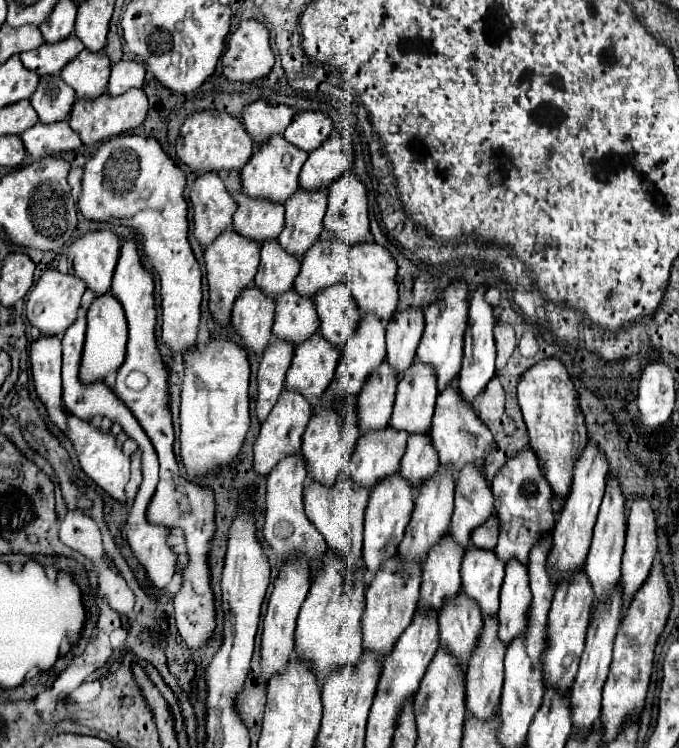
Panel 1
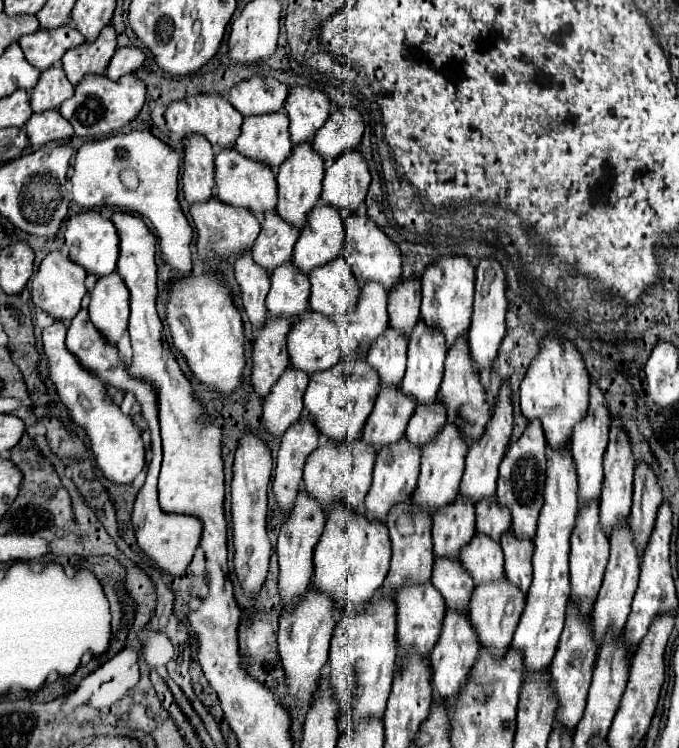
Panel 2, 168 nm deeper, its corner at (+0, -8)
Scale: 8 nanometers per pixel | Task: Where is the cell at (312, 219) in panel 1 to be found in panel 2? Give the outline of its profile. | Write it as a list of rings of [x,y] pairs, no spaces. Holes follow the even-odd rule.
[[[310,143],[296,145],[292,149],[292,155],[282,163],[282,167],[278,169],[278,175],[276,175],[276,183],[278,183],[278,209],[276,211],[286,223],[290,223],[290,227],[296,227],[298,231],[302,231],[306,227],[310,211],[320,201],[322,179],[324,179],[322,157],[312,151]]]

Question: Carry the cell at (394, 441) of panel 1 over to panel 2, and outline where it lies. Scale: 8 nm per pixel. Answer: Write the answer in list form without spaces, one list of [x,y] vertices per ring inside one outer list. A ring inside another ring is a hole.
[[[382,389],[376,397],[374,409],[362,429],[362,441],[376,453],[394,445],[406,433],[406,425],[414,413],[414,399],[402,395],[400,389]]]

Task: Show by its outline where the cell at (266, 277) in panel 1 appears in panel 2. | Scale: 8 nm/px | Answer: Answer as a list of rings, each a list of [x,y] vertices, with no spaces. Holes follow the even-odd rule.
[[[266,213],[262,231],[252,247],[252,257],[254,261],[266,269],[268,275],[280,265],[286,265],[286,261],[292,261],[292,251],[294,243],[298,241],[300,231],[278,219],[278,213]]]

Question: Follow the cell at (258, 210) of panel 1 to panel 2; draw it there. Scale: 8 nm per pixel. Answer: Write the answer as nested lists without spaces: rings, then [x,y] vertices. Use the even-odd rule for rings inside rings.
[[[224,149],[216,153],[216,195],[222,203],[232,205],[232,207],[242,207],[248,209],[254,217],[262,219],[268,211],[276,209],[278,203],[278,191],[276,191],[276,175],[270,171],[270,167],[246,159],[238,155],[234,149]]]

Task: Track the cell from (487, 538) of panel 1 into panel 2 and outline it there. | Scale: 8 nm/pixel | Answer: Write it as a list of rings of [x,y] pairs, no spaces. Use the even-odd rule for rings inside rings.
[[[484,499],[482,503],[476,505],[476,533],[500,541],[508,529],[510,529],[510,513],[506,509],[500,509],[496,499]]]

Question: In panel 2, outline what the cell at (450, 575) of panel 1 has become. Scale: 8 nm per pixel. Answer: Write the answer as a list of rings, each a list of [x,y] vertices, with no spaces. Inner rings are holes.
[[[458,497],[454,505],[444,507],[434,515],[434,559],[456,559],[474,533],[474,507],[470,501]]]

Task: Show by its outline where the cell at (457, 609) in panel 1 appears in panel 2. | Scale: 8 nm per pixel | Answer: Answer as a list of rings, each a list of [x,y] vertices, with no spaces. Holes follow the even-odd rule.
[[[438,559],[434,563],[434,573],[432,573],[432,585],[442,593],[446,607],[450,611],[468,613],[470,597],[474,591],[474,581],[466,575],[462,565],[450,559]]]

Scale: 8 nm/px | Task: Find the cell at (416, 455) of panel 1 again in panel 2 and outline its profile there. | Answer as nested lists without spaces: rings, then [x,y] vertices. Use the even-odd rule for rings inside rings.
[[[436,401],[430,407],[416,407],[408,429],[406,439],[412,443],[412,447],[418,447],[420,451],[436,439],[436,435],[442,431],[446,423],[446,409],[440,401]]]

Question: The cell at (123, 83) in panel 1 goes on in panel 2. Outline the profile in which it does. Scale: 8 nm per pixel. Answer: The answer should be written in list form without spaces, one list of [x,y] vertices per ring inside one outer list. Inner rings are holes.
[[[124,47],[114,53],[114,57],[106,69],[106,75],[108,75],[108,79],[118,81],[122,75],[136,73],[138,69],[142,69],[142,65],[144,65],[144,53],[136,47]]]

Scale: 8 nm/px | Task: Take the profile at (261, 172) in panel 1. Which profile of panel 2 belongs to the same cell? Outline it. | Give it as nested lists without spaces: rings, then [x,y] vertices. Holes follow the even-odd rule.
[[[270,113],[258,117],[244,117],[242,135],[236,141],[238,153],[266,163],[270,169],[276,169],[290,157],[294,149],[288,133],[288,119],[284,113]]]

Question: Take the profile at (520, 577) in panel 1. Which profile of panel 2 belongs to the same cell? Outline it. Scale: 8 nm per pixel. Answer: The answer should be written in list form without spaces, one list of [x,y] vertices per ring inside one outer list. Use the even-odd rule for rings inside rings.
[[[508,531],[502,535],[502,551],[504,551],[504,561],[506,561],[506,579],[514,583],[522,593],[530,589],[532,583],[532,541],[518,541],[514,535]]]

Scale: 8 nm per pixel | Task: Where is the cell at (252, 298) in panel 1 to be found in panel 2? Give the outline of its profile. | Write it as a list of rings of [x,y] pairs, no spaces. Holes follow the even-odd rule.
[[[246,253],[236,261],[234,275],[236,275],[236,283],[240,285],[242,307],[252,327],[262,329],[268,315],[266,311],[266,295],[270,291],[270,277],[266,277],[268,273],[254,263],[250,253]]]

